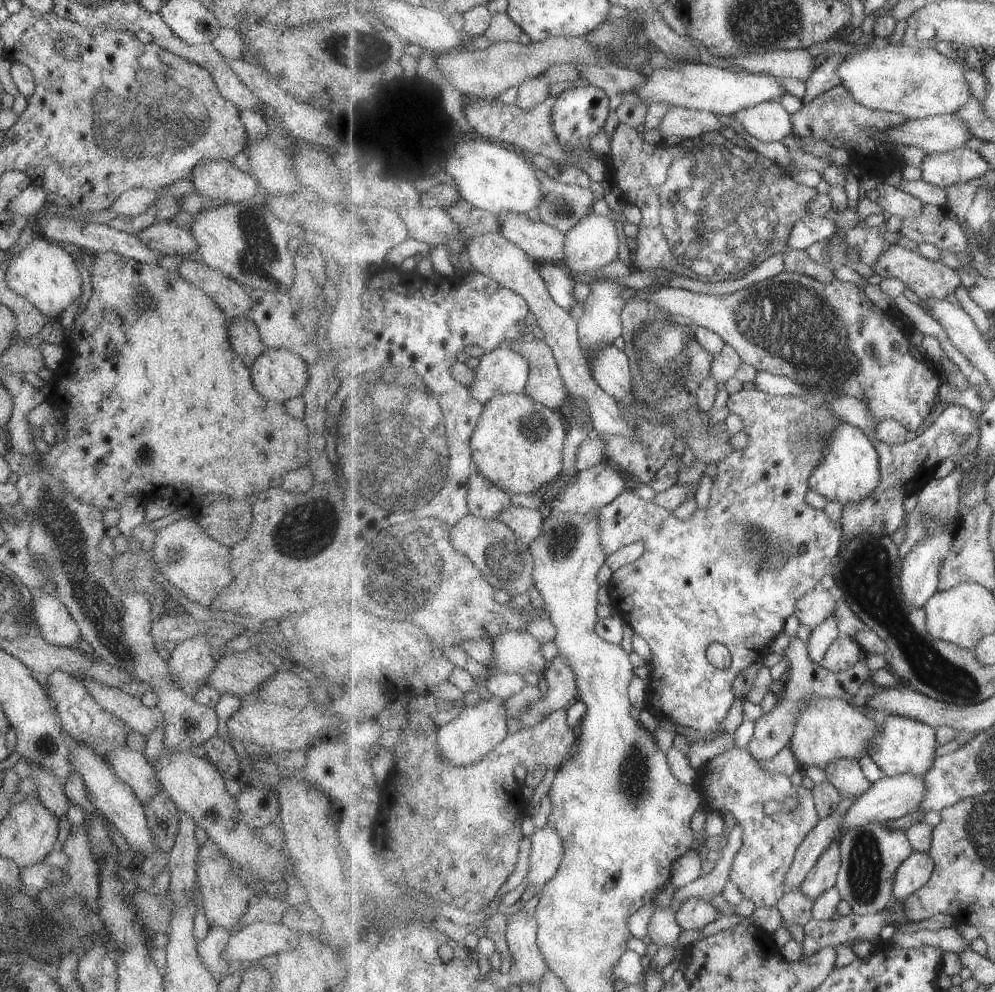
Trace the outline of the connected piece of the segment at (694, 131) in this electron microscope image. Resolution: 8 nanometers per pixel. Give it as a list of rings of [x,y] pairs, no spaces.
[[[670,106],[659,122],[658,128],[663,139],[669,136],[681,136],[692,139],[711,131],[723,130],[725,124],[719,116],[706,110],[691,110],[680,106]]]

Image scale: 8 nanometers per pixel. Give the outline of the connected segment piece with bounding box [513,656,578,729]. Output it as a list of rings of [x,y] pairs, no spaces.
[[[558,656],[551,665],[543,672],[548,690],[545,695],[535,702],[529,710],[517,712],[513,718],[517,719],[519,725],[525,729],[540,723],[547,714],[565,709],[578,695],[575,672],[571,670],[569,662]]]

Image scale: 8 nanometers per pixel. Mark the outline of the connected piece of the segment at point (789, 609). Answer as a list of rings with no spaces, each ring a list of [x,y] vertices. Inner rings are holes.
[[[808,386],[811,388],[813,394],[809,396],[789,396],[789,395],[771,395],[764,393],[759,389],[743,390],[735,392],[728,397],[727,406],[729,412],[737,414],[742,419],[744,425],[743,432],[747,434],[748,443],[745,448],[735,449],[735,452],[731,452],[723,462],[719,462],[716,469],[712,473],[713,485],[710,492],[709,505],[704,509],[697,509],[697,512],[691,518],[683,520],[677,518],[674,513],[666,508],[657,506],[652,500],[645,500],[639,498],[639,496],[632,492],[632,487],[628,487],[623,494],[620,494],[611,504],[604,505],[599,515],[599,532],[601,532],[601,539],[603,544],[603,550],[607,555],[615,554],[621,546],[627,546],[633,544],[633,542],[642,541],[644,544],[643,554],[632,563],[629,563],[619,569],[617,569],[611,578],[609,595],[611,603],[615,605],[615,609],[623,617],[626,624],[632,627],[632,630],[639,634],[646,642],[649,652],[651,652],[651,659],[649,662],[649,676],[655,677],[658,680],[664,681],[663,687],[657,692],[653,692],[653,698],[647,700],[647,709],[657,719],[665,718],[679,723],[683,727],[692,730],[699,730],[699,732],[705,732],[705,734],[715,734],[721,730],[721,726],[725,724],[727,720],[727,714],[731,710],[731,706],[735,704],[737,698],[734,691],[735,678],[747,670],[748,666],[763,660],[767,654],[769,654],[769,646],[773,640],[782,632],[785,628],[785,622],[791,615],[795,615],[796,606],[798,600],[803,598],[805,594],[809,593],[815,587],[820,586],[820,580],[829,573],[833,565],[833,560],[838,556],[839,551],[842,549],[843,542],[843,525],[842,522],[833,522],[823,509],[815,509],[807,500],[805,500],[805,494],[810,489],[811,474],[815,472],[815,468],[823,462],[823,456],[827,454],[827,444],[829,444],[829,434],[835,430],[835,426],[842,419],[839,418],[829,402],[831,400],[837,400],[839,396],[821,391],[815,386]],[[751,528],[761,528],[767,532],[767,536],[775,542],[775,544],[781,544],[783,550],[791,556],[789,562],[783,566],[782,570],[771,570],[771,568],[761,568],[759,560],[759,552],[751,540]],[[719,642],[724,645],[731,654],[731,665],[725,669],[719,669],[717,666],[713,666],[709,660],[707,660],[707,648],[711,644]]]

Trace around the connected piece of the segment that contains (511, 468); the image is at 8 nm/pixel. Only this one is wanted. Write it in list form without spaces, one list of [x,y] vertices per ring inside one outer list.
[[[502,394],[485,403],[472,437],[474,464],[495,486],[514,496],[533,494],[563,472],[566,414],[523,394]]]

